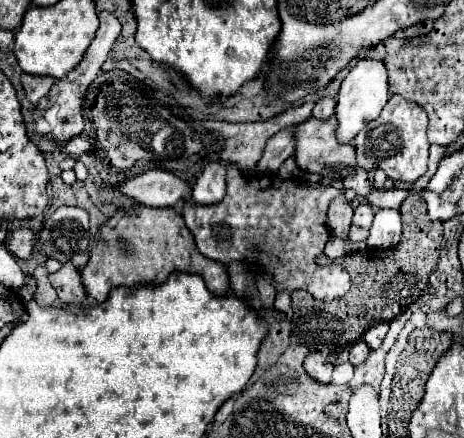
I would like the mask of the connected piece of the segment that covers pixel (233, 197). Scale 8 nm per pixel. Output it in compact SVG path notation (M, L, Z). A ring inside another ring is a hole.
M227 166L225 198L213 206L185 202L183 218L203 256L227 266L233 260L251 264L253 252L255 264L271 274L277 292L305 288L319 300L335 300L349 292L351 278L317 280L319 266L315 264L315 258L323 254L331 236L325 222L327 206L339 194L343 192L333 186L299 184L293 180L281 180L279 176L245 178L235 166Z

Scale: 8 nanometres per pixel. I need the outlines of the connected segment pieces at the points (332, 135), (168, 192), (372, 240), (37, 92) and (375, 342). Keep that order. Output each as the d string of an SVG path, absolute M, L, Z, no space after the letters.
M331 116L327 120L319 120L319 118L309 118L303 124L297 126L295 136L297 136L297 150L295 150L295 160L297 166L307 170L307 172L315 172L321 174L327 180L339 180L343 182L343 188L353 188L359 196L369 194L369 172L365 168L359 168L357 158L355 158L355 146L351 144L341 144L337 140L337 118Z
M147 170L121 184L121 192L141 202L143 206L173 206L179 200L189 200L191 182L177 178L167 170Z
M379 210L373 218L373 224L369 228L369 238L367 244L371 248L381 248L389 250L397 246L401 238L401 216L399 210Z
M23 74L21 82L23 82L23 88L25 88L25 92L27 92L27 98L29 98L33 104L37 104L43 96L49 94L49 88L53 86L55 80L49 78L49 76L41 78L41 76L25 76L25 74Z
M387 322L373 324L373 328L369 328L369 332L365 332L363 340L369 344L369 348L371 348L371 350L377 350L377 348L381 346L381 342L383 342L383 338L385 338L387 330L389 330L389 324L387 324Z

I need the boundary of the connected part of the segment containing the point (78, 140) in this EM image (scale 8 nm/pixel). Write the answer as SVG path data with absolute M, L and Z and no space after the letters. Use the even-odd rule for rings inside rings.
M73 136L73 138L67 140L65 144L61 144L61 152L65 152L65 154L83 154L83 152L91 152L91 144L89 144L83 136Z

